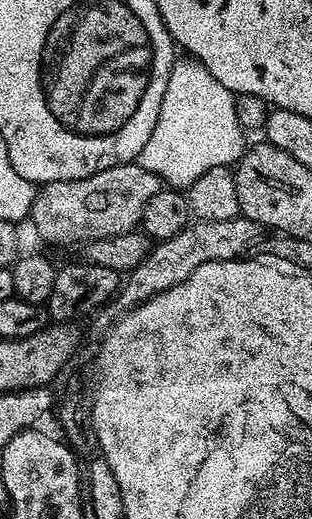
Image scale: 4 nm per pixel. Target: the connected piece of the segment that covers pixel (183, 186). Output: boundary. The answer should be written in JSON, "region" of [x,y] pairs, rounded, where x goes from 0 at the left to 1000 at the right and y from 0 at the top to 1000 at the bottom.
{"region":[[[619,114],[561,116],[551,137],[538,145],[538,168],[526,168],[526,191],[513,191],[513,222],[500,229],[500,245],[487,245],[487,260],[474,260],[474,276],[462,276],[462,291],[436,306],[474,329],[506,339],[510,351],[542,362],[593,368],[609,362],[654,329],[679,329],[679,322],[737,322],[772,310],[795,274],[785,272],[776,239],[756,229],[753,181],[737,177],[679,137],[667,137],[641,119]]]}

